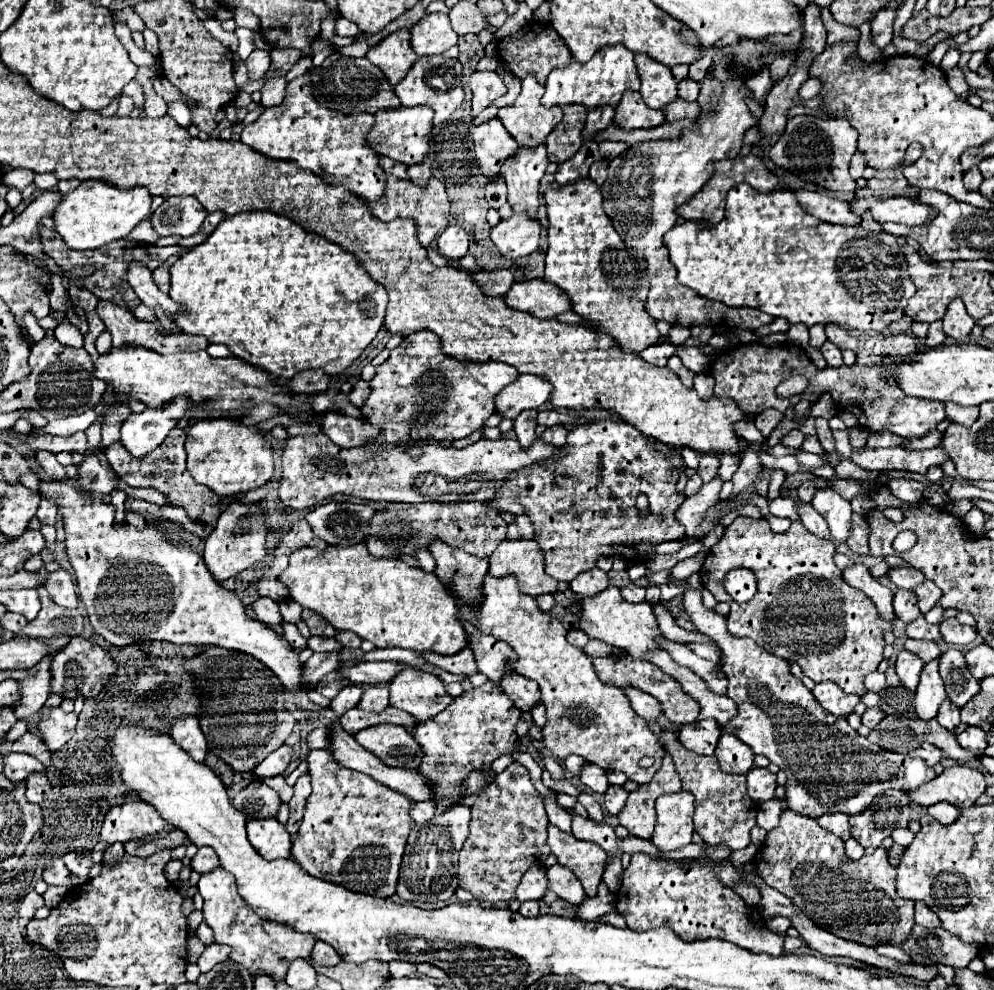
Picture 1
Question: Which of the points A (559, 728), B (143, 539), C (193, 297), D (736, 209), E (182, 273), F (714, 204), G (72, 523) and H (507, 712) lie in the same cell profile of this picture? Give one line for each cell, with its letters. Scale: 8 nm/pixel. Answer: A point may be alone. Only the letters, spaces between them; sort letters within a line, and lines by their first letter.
A
B G
C E
D
F
H

